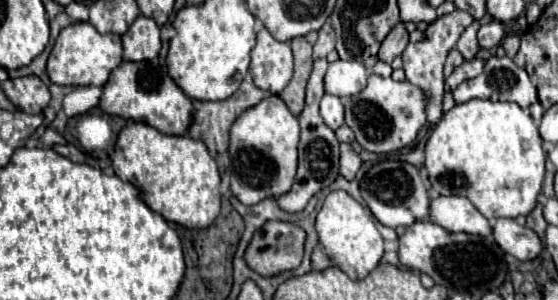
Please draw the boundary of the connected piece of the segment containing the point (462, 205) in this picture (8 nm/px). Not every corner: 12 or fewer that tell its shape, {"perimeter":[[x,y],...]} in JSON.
{"perimeter":[[462,196],[430,204],[432,220],[448,232],[490,236],[492,224]]}

